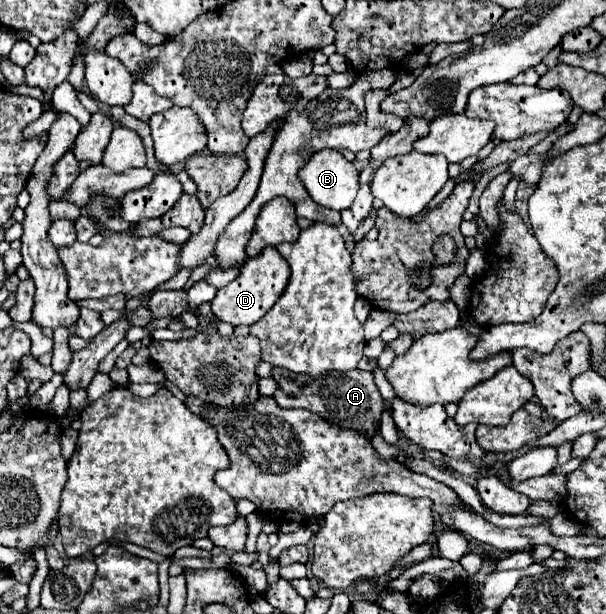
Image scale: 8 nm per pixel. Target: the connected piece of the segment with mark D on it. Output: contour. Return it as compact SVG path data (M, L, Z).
M266 246L260 252L260 256L250 258L240 268L240 274L228 286L224 286L216 292L216 296L212 300L212 312L216 314L218 320L230 322L232 326L254 324L280 298L280 292L284 290L284 284L288 284L288 264L274 246Z

